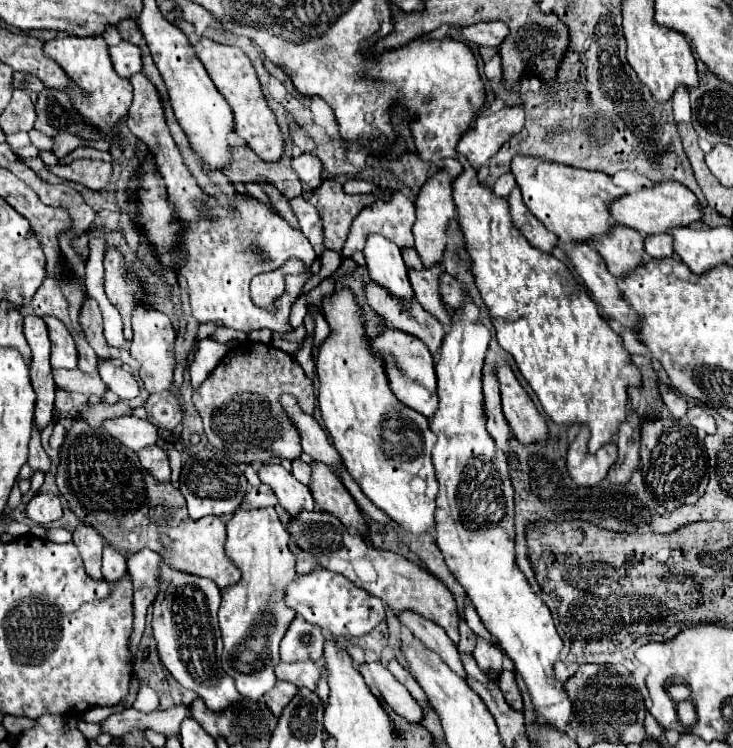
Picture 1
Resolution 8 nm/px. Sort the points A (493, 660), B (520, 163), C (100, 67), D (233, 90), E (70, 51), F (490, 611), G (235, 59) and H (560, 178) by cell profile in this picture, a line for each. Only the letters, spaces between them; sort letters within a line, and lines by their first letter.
A
B H
C E
D G
F

